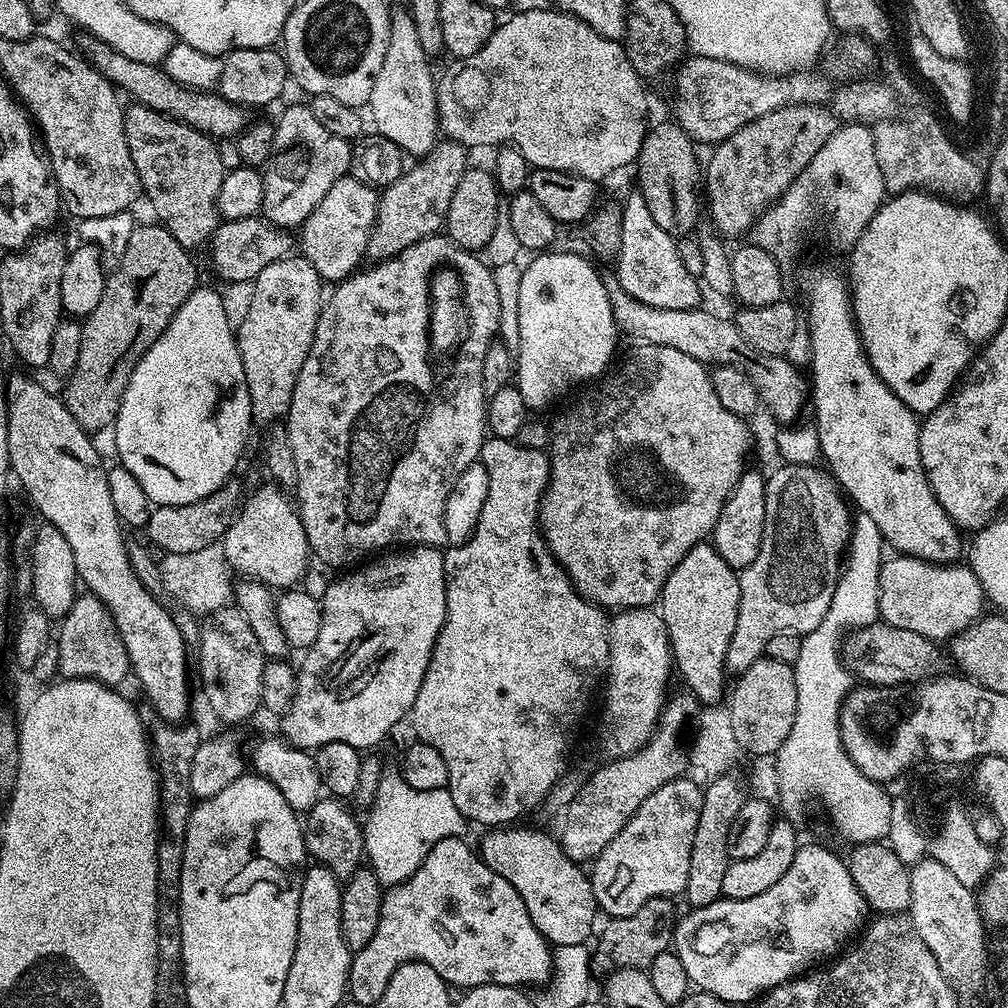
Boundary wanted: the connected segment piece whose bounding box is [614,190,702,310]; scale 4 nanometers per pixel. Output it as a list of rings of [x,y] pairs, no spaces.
[[[632,190],[622,200],[622,250],[614,261],[614,278],[638,302],[654,306],[658,310],[690,310],[701,307],[700,292],[702,284],[697,277],[682,266],[682,258],[677,241],[650,214],[652,209],[646,206],[646,198],[638,190]]]

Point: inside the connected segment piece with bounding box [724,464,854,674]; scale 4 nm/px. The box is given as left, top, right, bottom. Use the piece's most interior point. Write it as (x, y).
(788, 588)

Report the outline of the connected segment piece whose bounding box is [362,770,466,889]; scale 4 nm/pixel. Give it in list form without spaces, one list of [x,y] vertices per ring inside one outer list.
[[[396,770],[385,771],[367,812],[368,821],[365,819],[362,824],[366,864],[385,889],[409,880],[438,842],[451,836],[465,835],[464,815],[458,806],[454,806],[454,798],[447,788],[414,790],[414,786],[403,780]]]

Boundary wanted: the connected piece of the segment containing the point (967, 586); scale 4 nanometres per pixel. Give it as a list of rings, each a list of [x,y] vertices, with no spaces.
[[[892,554],[880,566],[878,610],[879,619],[891,628],[914,630],[927,640],[947,642],[985,615],[986,597],[967,563],[938,565],[916,556]]]

